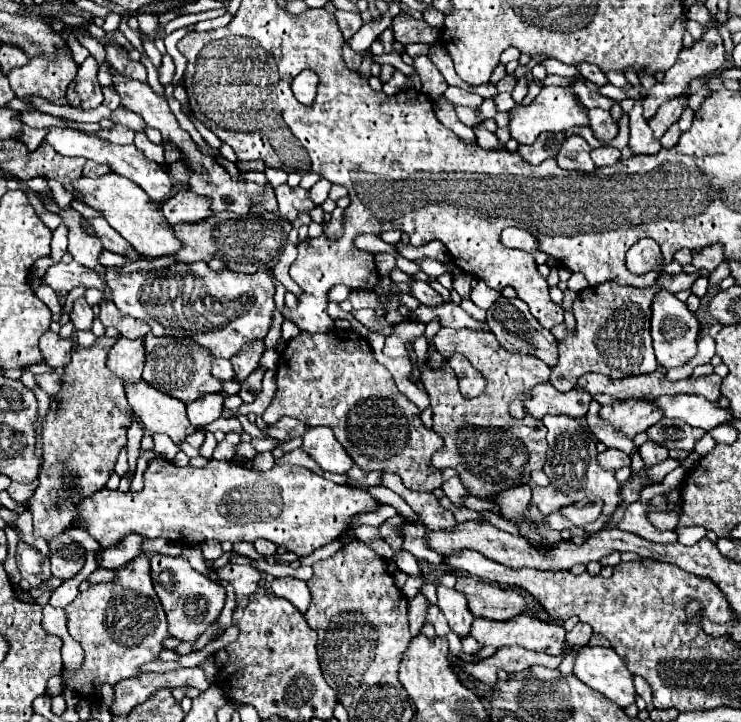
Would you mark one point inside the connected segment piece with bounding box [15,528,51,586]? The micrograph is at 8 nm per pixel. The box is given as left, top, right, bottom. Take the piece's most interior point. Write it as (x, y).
(34, 568)

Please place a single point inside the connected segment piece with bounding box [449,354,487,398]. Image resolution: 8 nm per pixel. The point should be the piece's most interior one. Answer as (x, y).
(471, 382)

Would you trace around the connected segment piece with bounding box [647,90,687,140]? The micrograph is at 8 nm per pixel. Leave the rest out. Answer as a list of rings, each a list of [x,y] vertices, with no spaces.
[[[683,90],[683,94],[681,94],[677,100],[665,102],[665,104],[659,108],[659,112],[651,118],[651,122],[647,122],[647,124],[651,126],[651,130],[653,130],[655,140],[659,140],[659,138],[665,134],[665,130],[667,130],[673,122],[679,120],[679,116],[681,116],[681,112],[683,112],[685,106],[687,106],[687,90]]]

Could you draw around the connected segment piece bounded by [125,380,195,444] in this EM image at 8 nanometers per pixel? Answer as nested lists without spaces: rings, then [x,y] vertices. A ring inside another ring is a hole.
[[[143,380],[135,386],[127,386],[125,394],[129,406],[149,432],[167,434],[175,444],[181,444],[189,434],[195,432],[195,426],[191,426],[185,414],[185,404],[177,398],[155,390]]]

